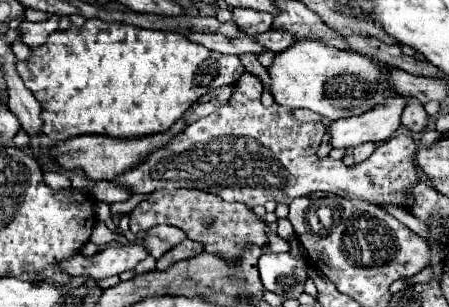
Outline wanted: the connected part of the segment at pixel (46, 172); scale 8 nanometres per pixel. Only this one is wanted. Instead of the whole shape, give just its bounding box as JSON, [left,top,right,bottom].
[41,166,71,190]

